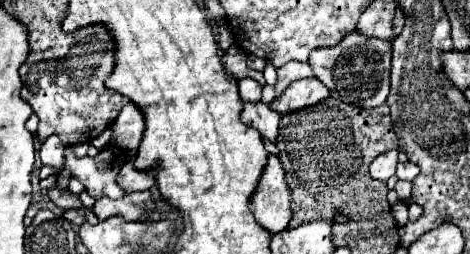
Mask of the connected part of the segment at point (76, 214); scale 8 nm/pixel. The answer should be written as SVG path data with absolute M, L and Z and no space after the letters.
M71 208L71 210L65 210L63 216L65 216L69 222L77 224L77 226L81 226L83 222L91 222L91 224L97 224L97 222L99 222L99 218L93 214L91 208Z

